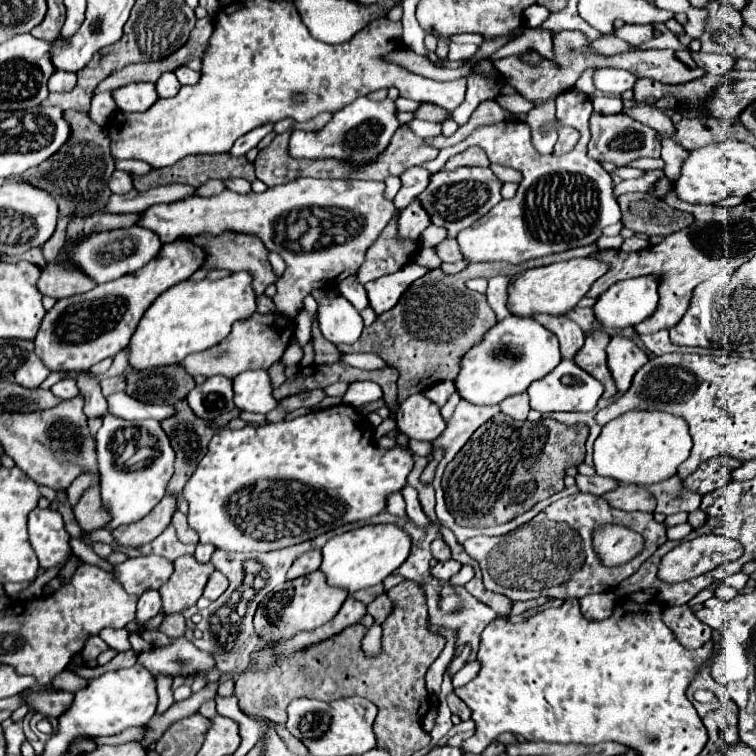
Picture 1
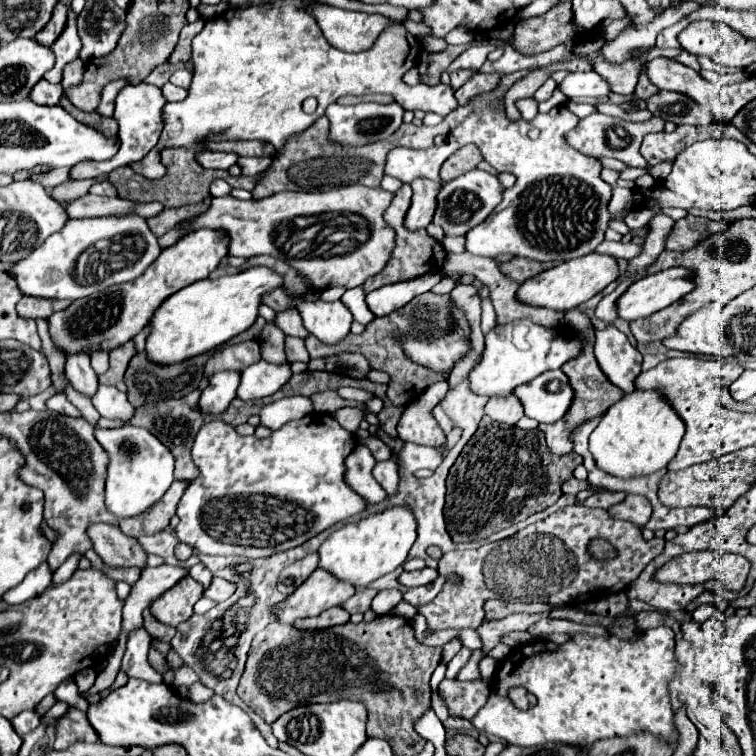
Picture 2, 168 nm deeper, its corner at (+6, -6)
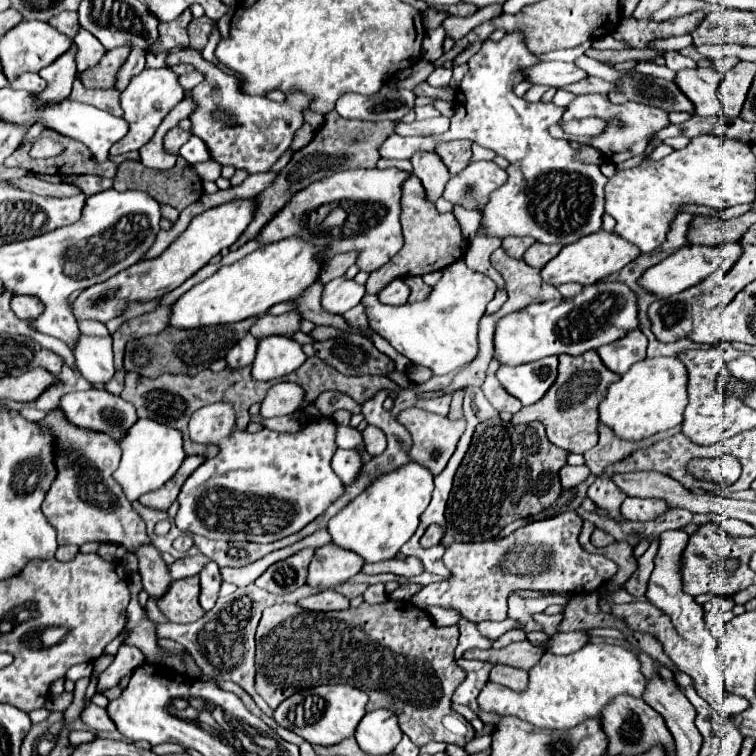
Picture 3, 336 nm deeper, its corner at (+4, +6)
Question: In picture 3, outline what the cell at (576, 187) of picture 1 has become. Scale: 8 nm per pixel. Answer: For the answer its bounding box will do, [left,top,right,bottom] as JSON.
[380,34,608,244]

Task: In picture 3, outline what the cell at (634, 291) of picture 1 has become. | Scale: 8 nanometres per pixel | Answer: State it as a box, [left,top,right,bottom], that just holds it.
[638,242,740,298]

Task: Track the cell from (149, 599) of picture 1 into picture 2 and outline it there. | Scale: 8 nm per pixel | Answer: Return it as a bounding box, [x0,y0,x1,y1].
[120,628,162,682]

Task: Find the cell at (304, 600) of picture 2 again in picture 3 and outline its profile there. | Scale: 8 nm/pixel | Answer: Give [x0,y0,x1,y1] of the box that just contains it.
[306,544,364,588]

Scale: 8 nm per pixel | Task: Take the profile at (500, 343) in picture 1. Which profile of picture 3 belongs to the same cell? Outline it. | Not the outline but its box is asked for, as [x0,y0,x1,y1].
[494,282,638,364]

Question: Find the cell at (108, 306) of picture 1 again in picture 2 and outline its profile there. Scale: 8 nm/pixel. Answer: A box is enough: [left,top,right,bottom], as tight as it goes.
[50,228,230,352]

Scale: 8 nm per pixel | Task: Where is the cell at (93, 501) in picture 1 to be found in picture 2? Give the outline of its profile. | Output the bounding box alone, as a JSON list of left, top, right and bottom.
[88,524,146,570]

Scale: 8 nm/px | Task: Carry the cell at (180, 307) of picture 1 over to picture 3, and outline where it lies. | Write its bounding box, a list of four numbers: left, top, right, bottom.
[168,238,320,328]

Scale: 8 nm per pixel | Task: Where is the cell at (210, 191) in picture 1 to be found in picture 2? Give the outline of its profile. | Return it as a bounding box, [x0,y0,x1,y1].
[148,198,210,236]

